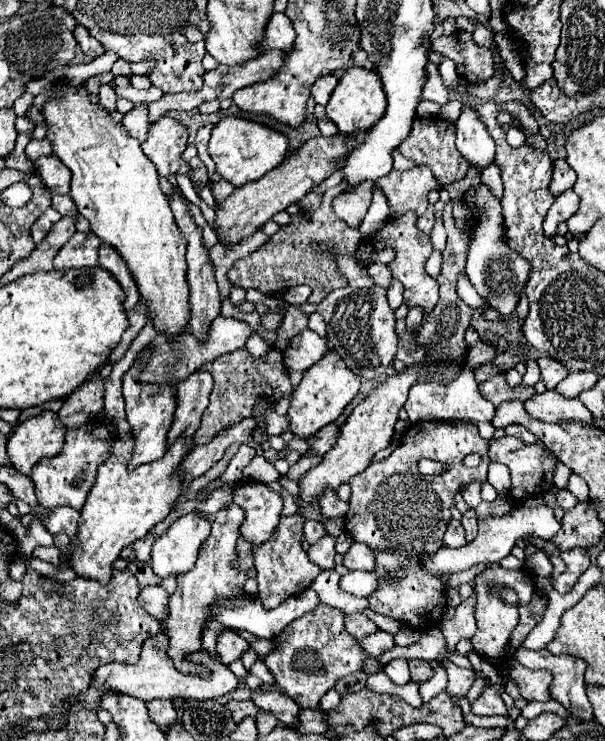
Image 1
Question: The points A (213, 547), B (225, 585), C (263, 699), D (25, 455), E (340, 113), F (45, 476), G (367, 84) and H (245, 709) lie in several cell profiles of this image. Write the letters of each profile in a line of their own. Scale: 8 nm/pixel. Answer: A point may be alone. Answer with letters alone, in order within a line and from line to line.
A B
C
D
E G
F
H

